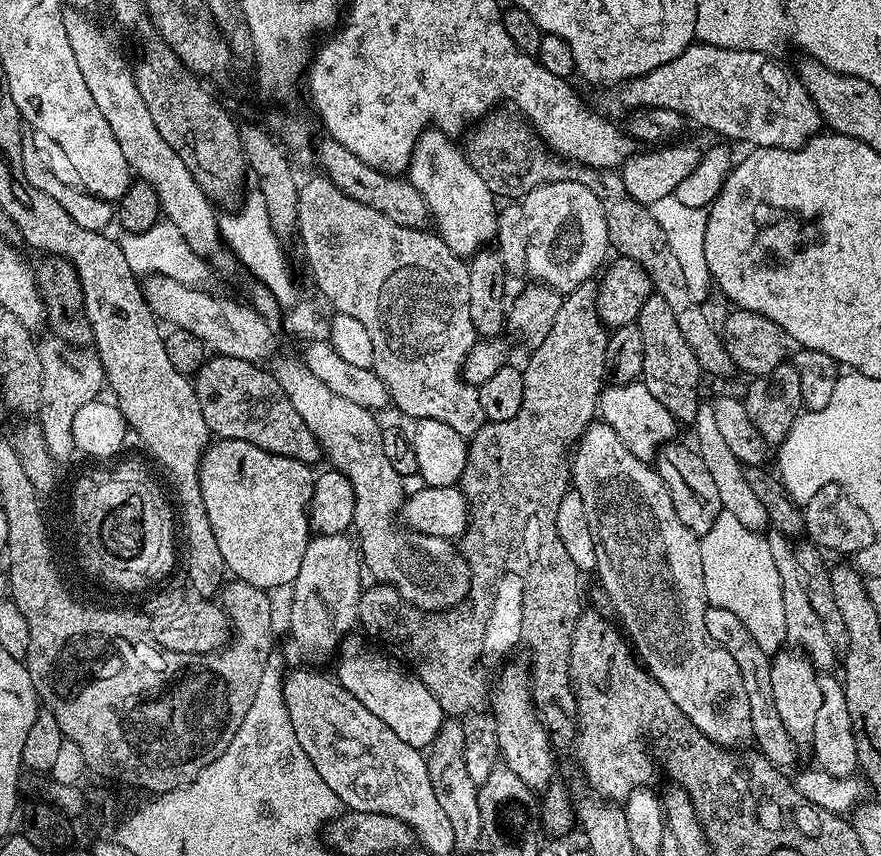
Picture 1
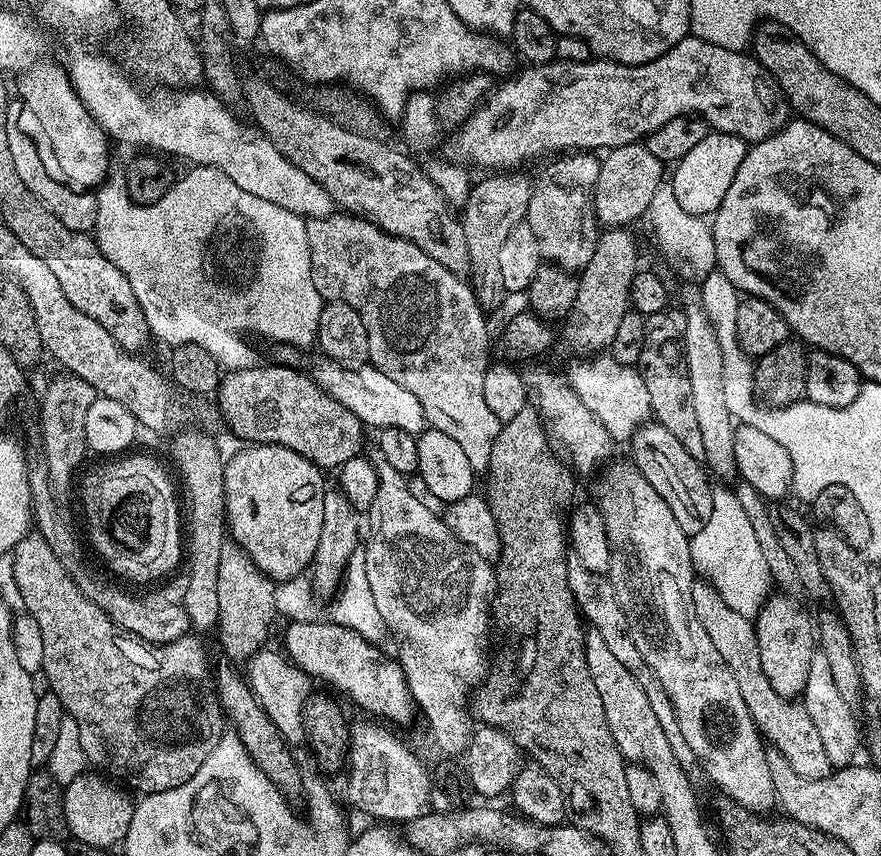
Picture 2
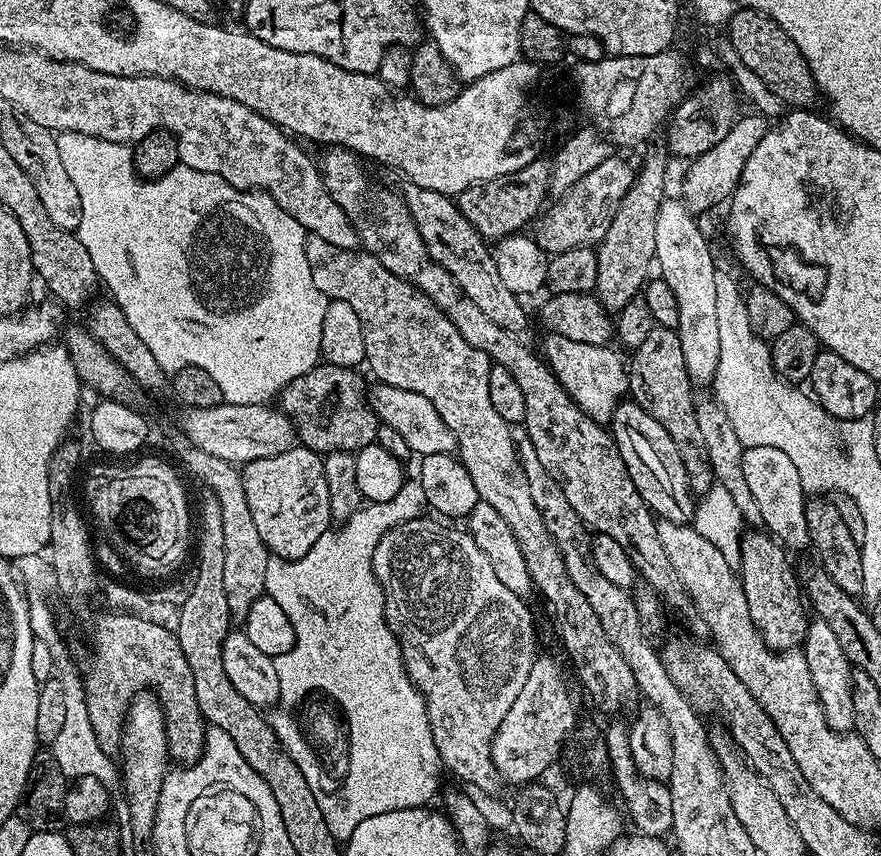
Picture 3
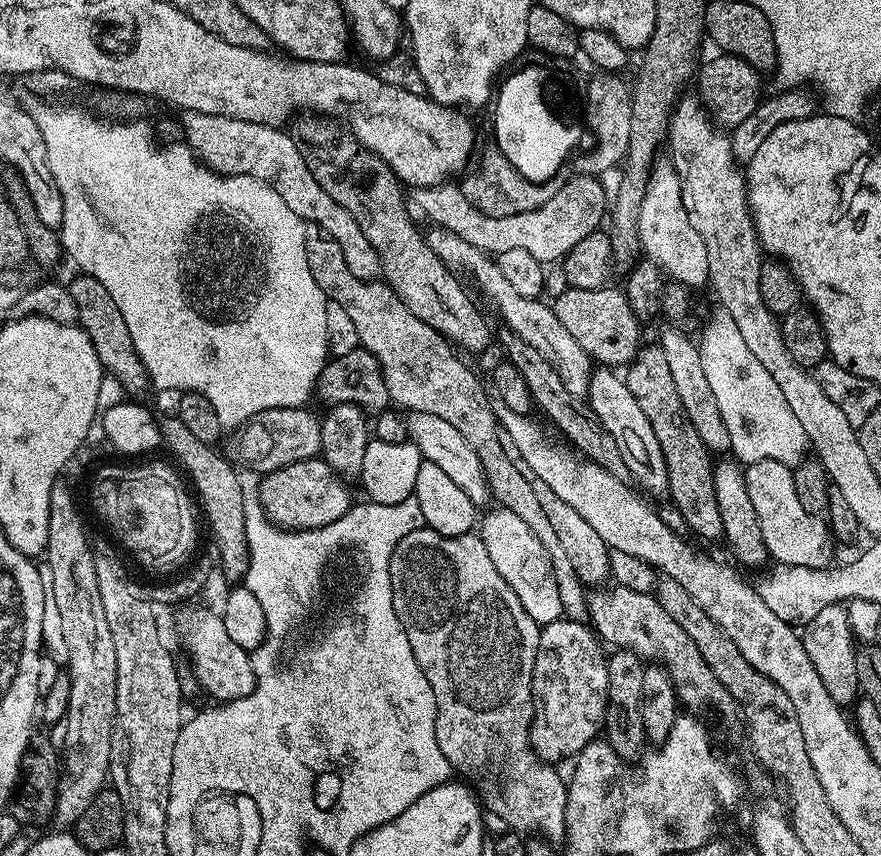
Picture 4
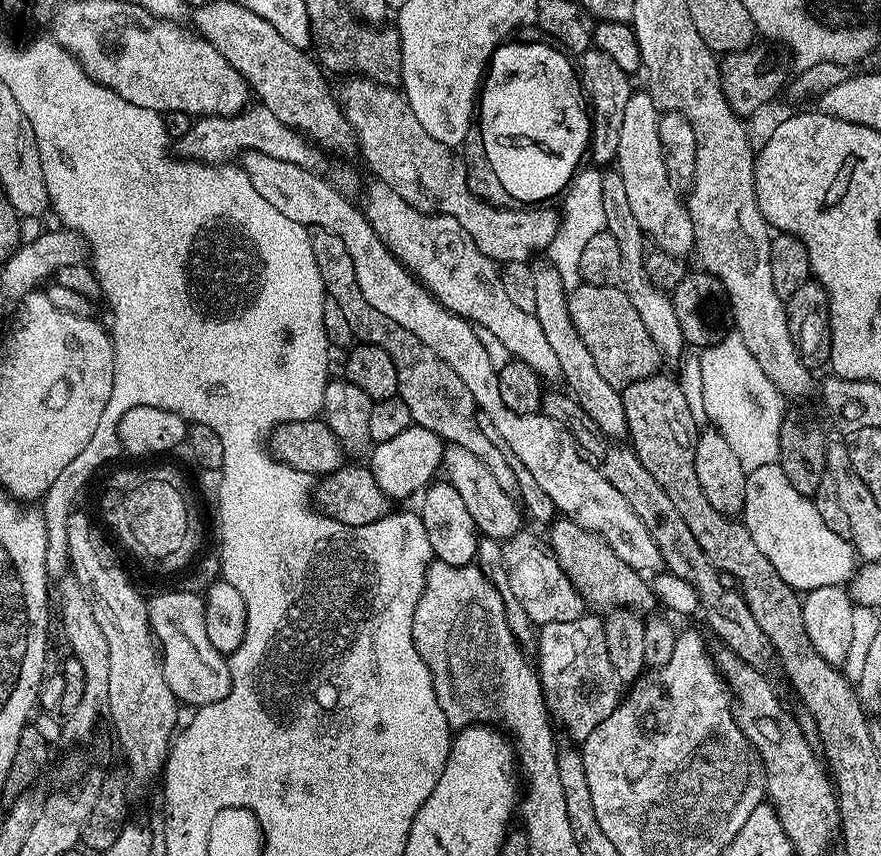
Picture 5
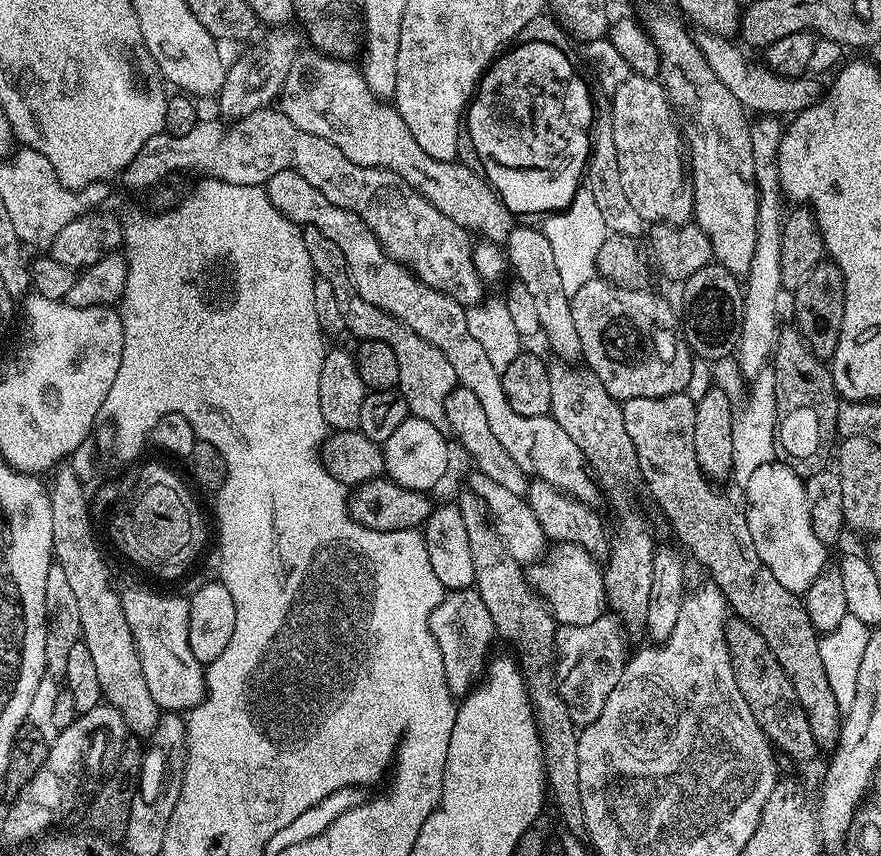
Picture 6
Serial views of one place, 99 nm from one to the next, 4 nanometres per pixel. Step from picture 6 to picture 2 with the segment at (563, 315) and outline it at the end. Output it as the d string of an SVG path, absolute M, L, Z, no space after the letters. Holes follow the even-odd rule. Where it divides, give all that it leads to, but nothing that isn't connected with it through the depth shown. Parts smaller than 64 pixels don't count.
M655 422L641 424L631 438L630 447L636 469L647 478L650 486L654 486L654 490L658 490L658 494L662 494L674 518L678 518L678 526L682 526L687 536L694 537L706 525L712 506L714 484L708 481L709 473L705 465L694 459L686 446L682 446L682 442L678 442L678 438L666 430L666 426Z

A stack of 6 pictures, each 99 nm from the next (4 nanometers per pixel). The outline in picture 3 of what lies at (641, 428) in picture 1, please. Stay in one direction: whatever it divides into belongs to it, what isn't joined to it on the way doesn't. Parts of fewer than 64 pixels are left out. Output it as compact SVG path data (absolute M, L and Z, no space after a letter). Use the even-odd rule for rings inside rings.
M555 334L545 335L543 359L552 373L560 379L560 385L572 396L572 401L592 420L608 422L612 411L628 392L628 373L625 361L620 361L619 351L611 352L608 346L590 346L582 342L570 342Z

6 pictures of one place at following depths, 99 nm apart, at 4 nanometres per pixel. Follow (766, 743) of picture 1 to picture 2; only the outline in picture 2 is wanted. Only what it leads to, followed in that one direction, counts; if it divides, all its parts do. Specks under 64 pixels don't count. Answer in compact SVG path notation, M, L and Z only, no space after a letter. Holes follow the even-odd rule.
M709 582L693 583L692 597L694 610L698 614L698 622L702 622L702 630L710 634L710 642L714 642L714 650L718 650L726 666L730 666L734 679L738 681L738 690L742 690L742 699L746 702L763 739L779 755L784 756L788 765L798 770L798 774L811 780L822 780L826 776L831 776L834 765L830 762L826 750L818 743L816 727L810 720L810 714L804 709L803 703L778 694L778 690L770 686L770 678L766 678L766 670L762 670L762 658L758 654L753 621L732 610L718 590Z

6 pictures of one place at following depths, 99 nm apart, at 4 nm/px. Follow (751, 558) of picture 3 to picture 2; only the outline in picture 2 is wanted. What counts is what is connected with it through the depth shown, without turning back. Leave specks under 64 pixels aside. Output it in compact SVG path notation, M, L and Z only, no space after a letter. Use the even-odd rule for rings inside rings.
M792 594L769 595L754 619L758 654L762 658L762 670L770 678L770 686L778 694L796 698L806 686L806 674L810 674L810 658L818 644L814 620Z

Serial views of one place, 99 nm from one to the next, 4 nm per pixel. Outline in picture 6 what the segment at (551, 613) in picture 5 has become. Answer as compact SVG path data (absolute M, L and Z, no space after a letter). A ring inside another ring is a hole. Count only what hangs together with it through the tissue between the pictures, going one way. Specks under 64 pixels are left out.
M561 544L553 547L547 558L527 565L526 575L530 586L540 595L556 619L557 625L587 626L606 612L604 573L597 557L577 544Z

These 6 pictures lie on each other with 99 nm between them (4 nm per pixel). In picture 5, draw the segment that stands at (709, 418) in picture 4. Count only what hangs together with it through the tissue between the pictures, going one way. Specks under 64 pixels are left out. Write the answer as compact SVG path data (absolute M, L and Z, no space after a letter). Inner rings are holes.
M616 170L605 171L603 175L602 206L604 210L602 224L606 231L612 235L614 242L618 242L618 254L622 254L620 279L624 283L624 293L626 298L630 298L634 310L638 310L638 315L642 317L646 330L650 330L650 338L654 338L654 346L658 346L661 357L665 361L676 360L686 351L686 345L682 326L678 326L678 314L674 314L672 297L661 285L650 282L648 270L644 267L646 237L642 226L638 226L638 218L634 218L634 210L630 210L630 202L626 198L626 182L622 182L619 171Z

